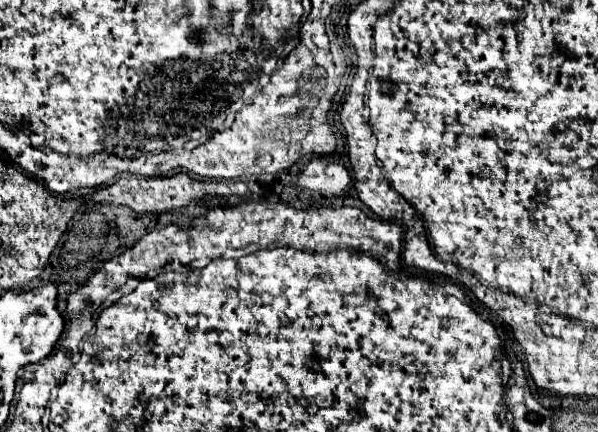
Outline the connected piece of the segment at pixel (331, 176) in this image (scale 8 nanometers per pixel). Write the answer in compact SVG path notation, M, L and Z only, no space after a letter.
M313 159L301 173L299 183L305 189L317 191L321 195L333 197L349 185L349 173L339 163L327 163L323 159Z

